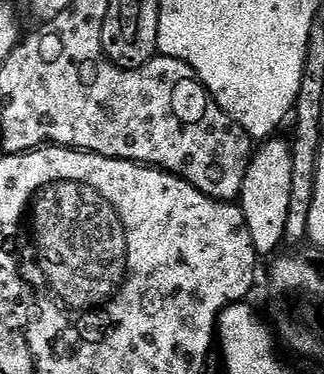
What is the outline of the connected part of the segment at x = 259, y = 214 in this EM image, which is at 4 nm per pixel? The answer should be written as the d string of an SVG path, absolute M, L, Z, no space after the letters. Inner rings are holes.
M279 136L264 141L260 146L263 147L252 153L237 205L245 216L249 240L253 240L256 255L271 256L284 245L285 216L289 216L289 184L293 184L293 156L290 145L284 139L282 142Z

